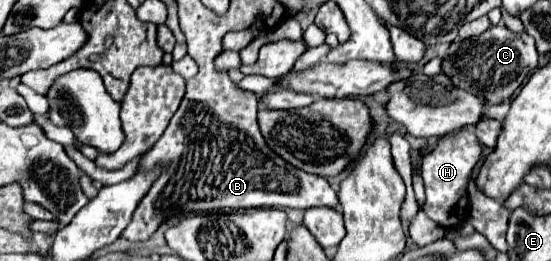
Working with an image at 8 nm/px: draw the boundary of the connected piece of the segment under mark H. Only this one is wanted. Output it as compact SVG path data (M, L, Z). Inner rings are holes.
M459 130L455 134L443 136L437 144L437 148L423 158L421 176L425 182L425 214L435 220L443 228L457 228L461 222L457 222L457 212L467 208L467 184L473 176L475 164L481 160L481 144L475 138L473 130Z

